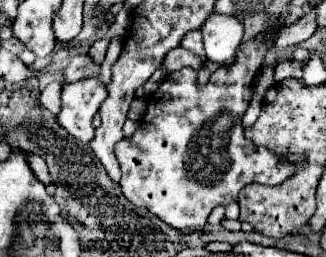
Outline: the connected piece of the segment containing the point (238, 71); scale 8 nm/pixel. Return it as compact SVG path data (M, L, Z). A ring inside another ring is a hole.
M270 22L260 34L256 34L248 42L242 42L238 46L238 52L234 54L234 60L230 64L218 66L202 90L196 84L198 70L194 68L170 72L160 82L158 90L148 98L148 110L142 118L142 124L132 136L122 138L116 144L116 158L122 170L120 188L128 202L148 208L164 224L176 230L198 230L206 226L206 220L216 206L228 206L230 202L234 202L244 186L254 182L276 186L294 176L294 166L290 162L280 160L276 154L268 152L268 148L254 146L250 140L244 138L242 128L242 116L252 100L252 82L268 52L268 48L262 48L258 40L266 40L266 32L268 36L274 36L278 28L278 22Z

